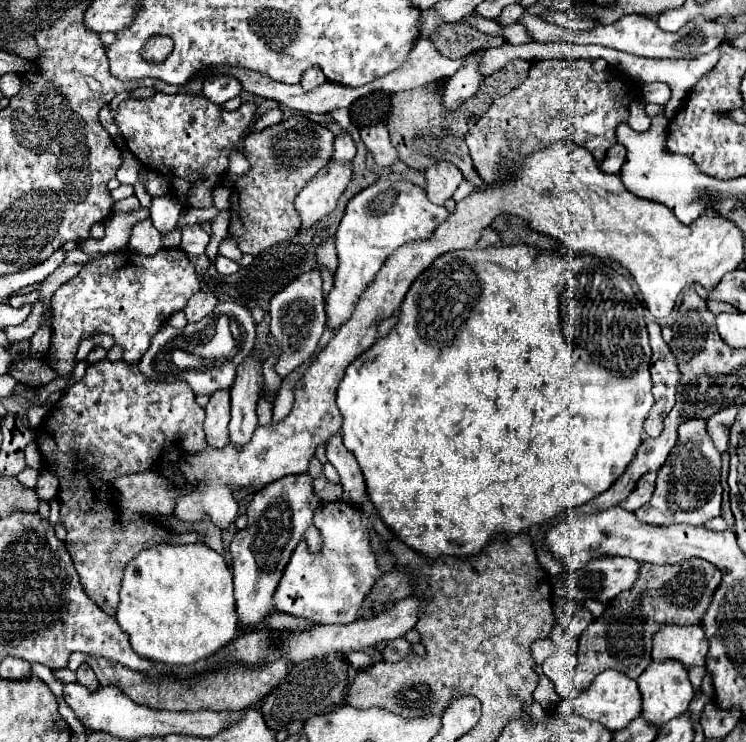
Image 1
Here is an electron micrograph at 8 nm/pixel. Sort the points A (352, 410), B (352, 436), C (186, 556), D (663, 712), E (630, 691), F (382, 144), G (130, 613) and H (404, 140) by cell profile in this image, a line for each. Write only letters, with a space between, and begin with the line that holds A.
A B
C G
D
E
F
H

